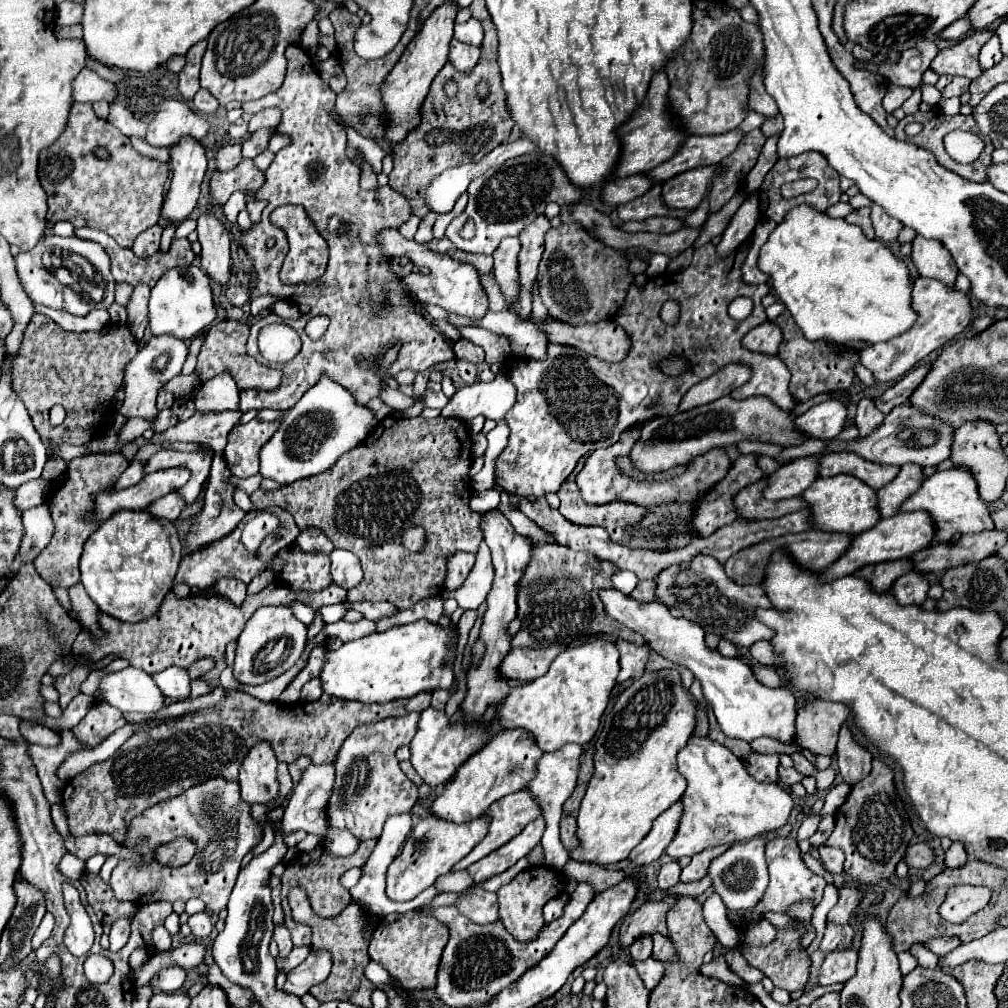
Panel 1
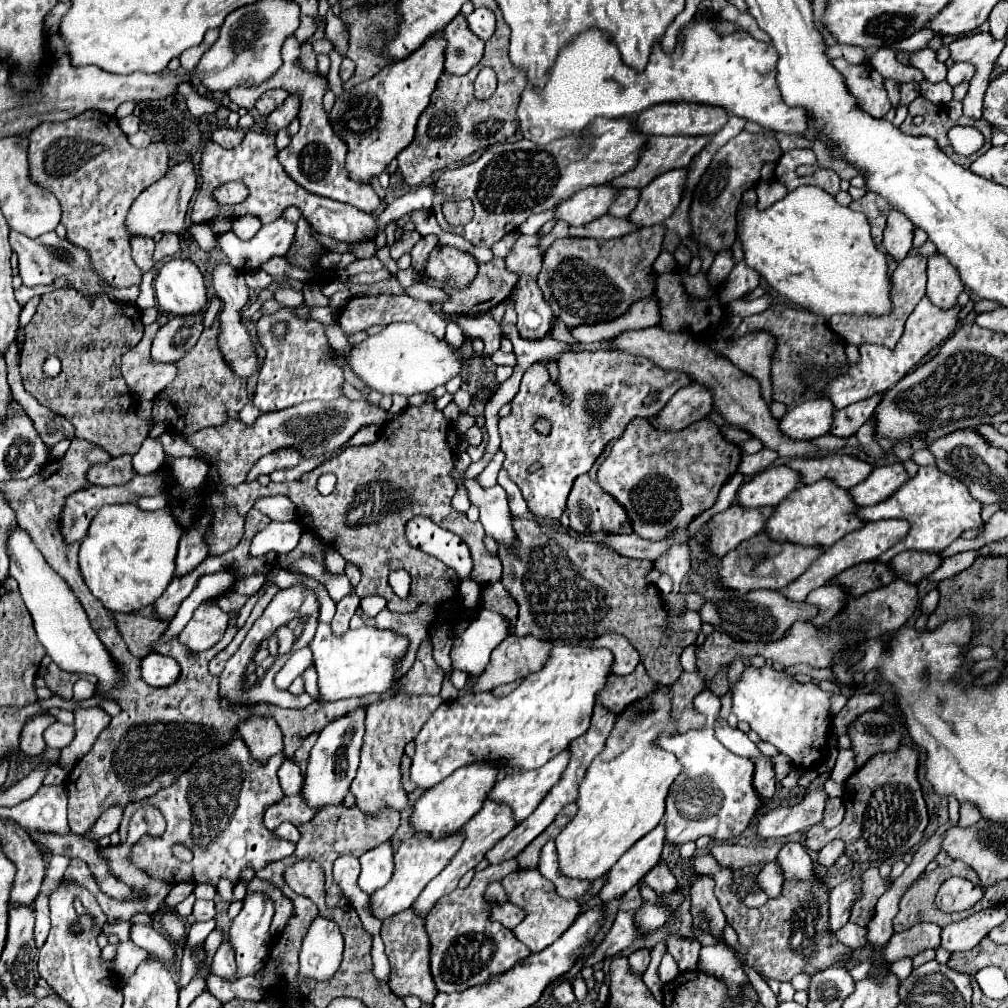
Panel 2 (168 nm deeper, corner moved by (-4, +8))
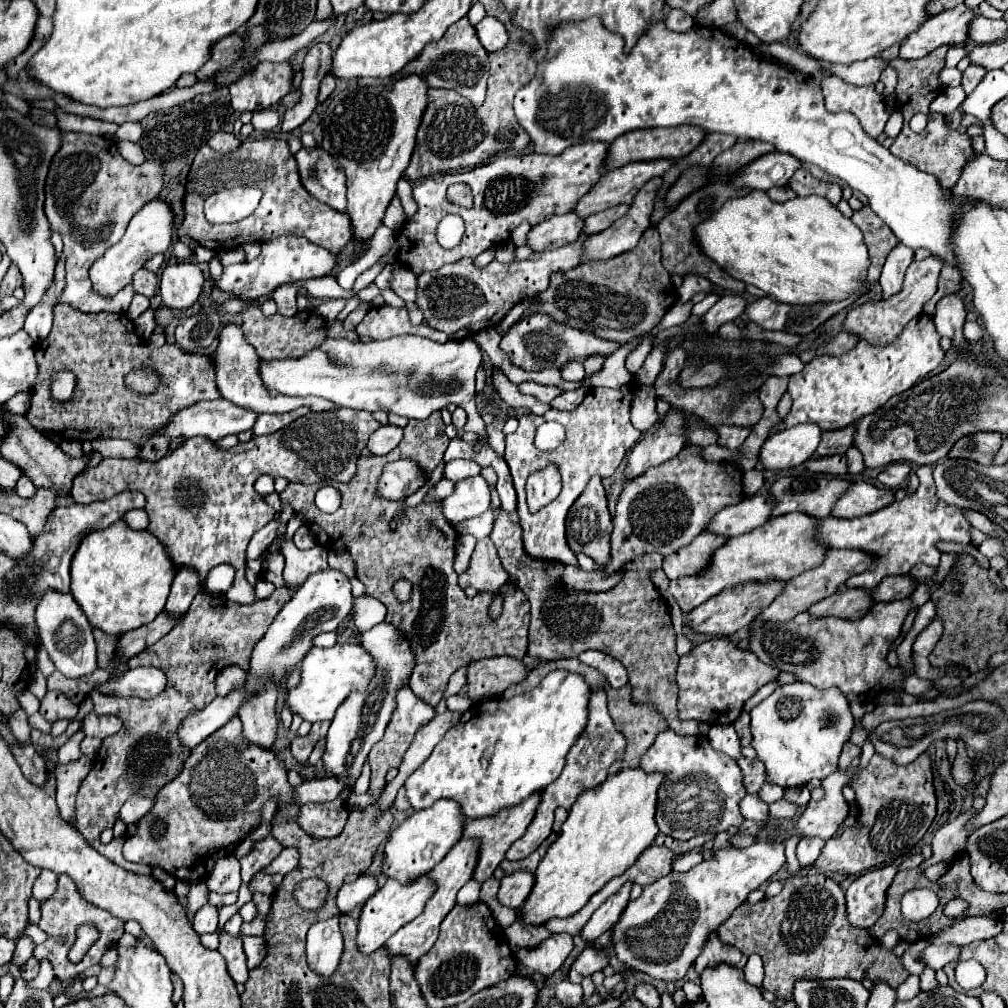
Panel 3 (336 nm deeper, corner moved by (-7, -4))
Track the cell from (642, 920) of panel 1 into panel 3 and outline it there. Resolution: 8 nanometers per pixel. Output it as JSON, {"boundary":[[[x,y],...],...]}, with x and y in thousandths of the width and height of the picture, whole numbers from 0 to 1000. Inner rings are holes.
{"boundary":[[[582,939],[572,953],[564,961],[564,973],[566,975],[576,975],[576,971],[588,967],[590,963],[598,963],[598,959],[604,957],[604,945],[602,943],[592,943],[590,939]]]}

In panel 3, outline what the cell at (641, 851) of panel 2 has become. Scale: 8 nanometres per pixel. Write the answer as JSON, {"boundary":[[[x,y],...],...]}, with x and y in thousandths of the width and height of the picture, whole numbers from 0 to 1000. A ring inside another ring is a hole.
{"boundary":[[[620,876],[610,888],[606,888],[588,908],[586,912],[580,916],[580,920],[576,922],[576,930],[582,936],[588,936],[592,930],[596,930],[600,924],[604,924],[608,920],[608,916],[612,916],[612,912],[616,910],[616,904],[620,902],[620,896],[624,894],[624,884],[626,884],[626,876]]]}

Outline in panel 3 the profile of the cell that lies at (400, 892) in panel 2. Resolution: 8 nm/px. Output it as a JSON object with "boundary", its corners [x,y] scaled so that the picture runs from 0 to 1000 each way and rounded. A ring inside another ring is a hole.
{"boundary":[[[424,868],[414,872],[412,876],[406,876],[406,878],[398,878],[392,872],[384,872],[384,876],[378,880],[378,884],[374,884],[358,900],[358,906],[354,910],[354,939],[356,939],[356,943],[360,947],[366,947],[366,945],[374,943],[376,939],[380,939],[382,934],[390,926],[394,926],[400,918],[410,914],[420,904],[422,894],[426,892],[428,886],[430,886],[430,876]]]}

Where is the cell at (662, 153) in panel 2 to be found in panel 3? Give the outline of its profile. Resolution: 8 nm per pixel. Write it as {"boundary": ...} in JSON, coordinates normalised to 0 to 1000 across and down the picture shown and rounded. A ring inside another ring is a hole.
{"boundary":[[[650,158],[650,160],[628,160],[620,166],[608,168],[600,172],[598,178],[592,180],[590,186],[582,193],[578,193],[570,207],[574,215],[582,215],[602,205],[610,205],[614,201],[624,203],[632,188],[642,182],[646,176],[656,176],[668,164],[666,158]]]}

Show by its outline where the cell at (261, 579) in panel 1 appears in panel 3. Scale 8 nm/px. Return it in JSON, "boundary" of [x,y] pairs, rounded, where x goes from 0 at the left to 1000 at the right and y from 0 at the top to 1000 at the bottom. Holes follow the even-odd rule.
{"boundary":[[[332,404],[322,410],[307,410],[271,432],[251,434],[229,445],[215,445],[211,438],[191,434],[156,459],[102,455],[98,461],[76,471],[70,491],[76,499],[86,501],[110,495],[120,487],[138,485],[146,495],[146,527],[164,541],[174,564],[193,564],[201,580],[207,564],[227,559],[233,563],[233,574],[223,590],[233,598],[247,600],[253,596],[253,588],[243,574],[243,545],[249,533],[271,517],[271,505],[263,497],[255,497],[255,489],[251,487],[255,473],[285,473],[289,479],[303,481],[346,479],[354,467],[354,455],[364,436],[376,424],[366,408]],[[186,479],[189,479],[189,483]]]}

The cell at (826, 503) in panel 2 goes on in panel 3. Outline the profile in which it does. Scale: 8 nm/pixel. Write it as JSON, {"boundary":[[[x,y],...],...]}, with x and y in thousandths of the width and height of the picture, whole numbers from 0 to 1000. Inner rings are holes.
{"boundary":[[[783,509],[775,513],[765,513],[759,521],[751,523],[745,529],[735,533],[725,533],[723,539],[709,545],[703,555],[703,561],[695,566],[695,570],[680,570],[668,574],[664,578],[664,588],[674,598],[676,606],[688,606],[701,594],[713,590],[719,584],[739,580],[745,576],[763,578],[763,576],[783,576],[789,570],[795,570],[801,564],[811,563],[811,559],[818,553],[820,545],[816,545],[807,535],[807,525],[811,515],[799,509]]]}

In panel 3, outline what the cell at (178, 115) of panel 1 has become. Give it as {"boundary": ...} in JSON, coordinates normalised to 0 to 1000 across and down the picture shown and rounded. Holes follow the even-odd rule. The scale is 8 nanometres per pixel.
{"boundary":[[[118,140],[116,146],[118,146],[118,152],[120,152],[124,158],[128,158],[132,164],[140,164],[140,162],[144,160],[142,150],[140,150],[140,146],[138,146],[136,142],[122,142],[122,140]]]}

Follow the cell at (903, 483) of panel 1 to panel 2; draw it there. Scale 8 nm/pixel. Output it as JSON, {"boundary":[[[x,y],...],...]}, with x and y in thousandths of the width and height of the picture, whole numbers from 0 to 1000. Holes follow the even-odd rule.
{"boundary":[[[883,459],[883,461],[875,461],[869,463],[863,473],[851,481],[845,483],[843,489],[847,491],[847,497],[853,503],[863,503],[867,499],[879,497],[883,491],[887,491],[899,477],[901,477],[901,469],[897,465],[895,459]]]}

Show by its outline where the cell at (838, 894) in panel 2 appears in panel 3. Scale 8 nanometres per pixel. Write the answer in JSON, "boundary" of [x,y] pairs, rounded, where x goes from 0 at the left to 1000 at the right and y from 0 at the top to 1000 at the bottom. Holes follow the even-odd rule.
{"boundary":[[[890,860],[862,862],[842,878],[840,882],[842,916],[854,922],[862,922],[870,916],[878,902],[880,882],[890,864],[892,864]]]}

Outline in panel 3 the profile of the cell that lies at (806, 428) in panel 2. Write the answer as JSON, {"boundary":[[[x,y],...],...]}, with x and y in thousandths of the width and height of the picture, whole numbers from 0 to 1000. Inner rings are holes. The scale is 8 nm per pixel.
{"boundary":[[[807,420],[791,422],[773,430],[767,430],[755,443],[753,457],[761,467],[775,467],[799,459],[811,439],[814,438],[814,426]]]}

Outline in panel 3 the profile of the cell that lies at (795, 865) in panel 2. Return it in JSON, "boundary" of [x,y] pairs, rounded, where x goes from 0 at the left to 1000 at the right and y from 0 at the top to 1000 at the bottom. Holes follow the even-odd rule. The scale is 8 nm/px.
{"boundary":[[[797,830],[791,838],[791,852],[797,860],[807,858],[809,852],[814,848],[814,842],[818,838],[818,832],[813,830]]]}

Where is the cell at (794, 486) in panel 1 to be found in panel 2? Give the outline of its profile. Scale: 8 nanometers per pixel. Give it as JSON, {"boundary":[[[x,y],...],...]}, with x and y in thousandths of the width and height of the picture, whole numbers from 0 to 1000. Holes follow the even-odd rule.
{"boundary":[[[782,461],[762,463],[760,467],[748,471],[740,481],[732,487],[732,499],[738,503],[754,503],[754,501],[772,501],[780,495],[792,481],[796,473],[792,467]]]}

